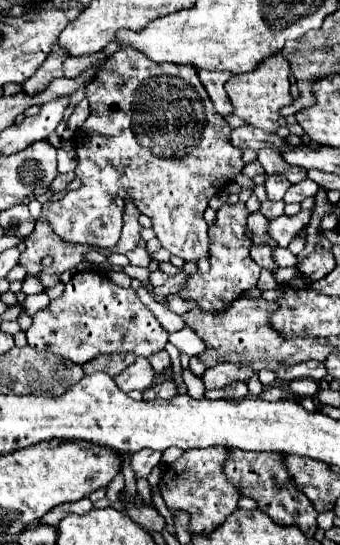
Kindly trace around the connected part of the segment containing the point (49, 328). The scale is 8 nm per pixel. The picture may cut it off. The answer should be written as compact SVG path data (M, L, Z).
M83 270L73 274L61 298L51 300L47 308L33 314L33 324L25 336L31 348L59 354L79 366L101 354L131 352L139 358L133 362L133 366L125 368L125 372L119 372L113 380L123 392L143 392L153 384L155 378L149 360L143 356L151 356L163 350L169 334L161 328L151 310L137 298L133 288L125 290L113 284L103 272Z

